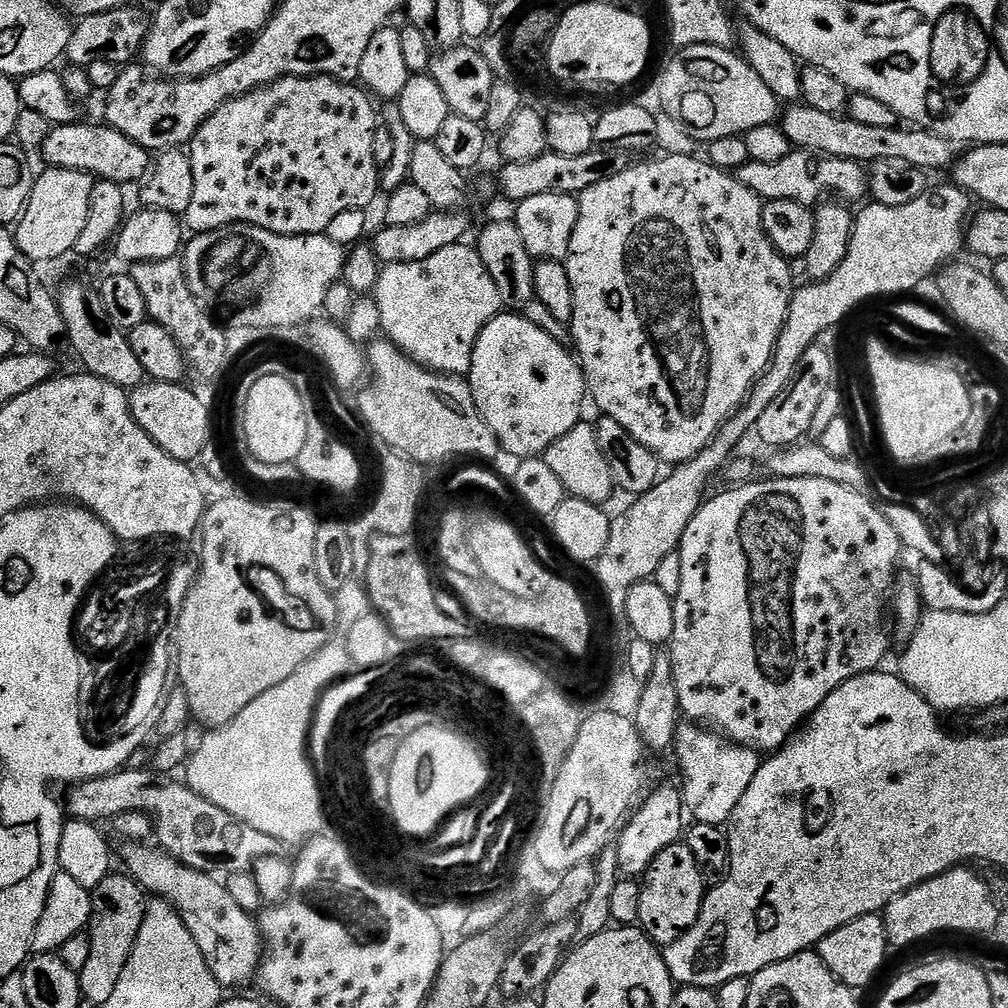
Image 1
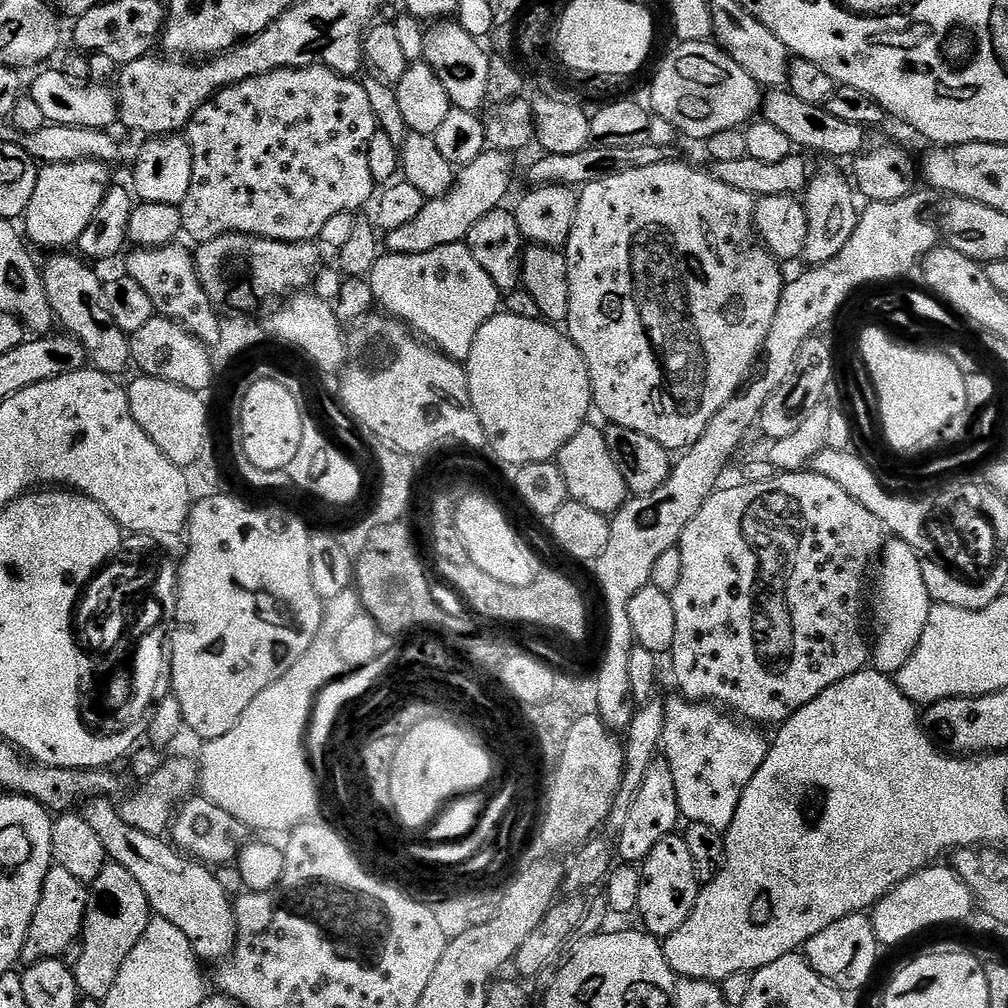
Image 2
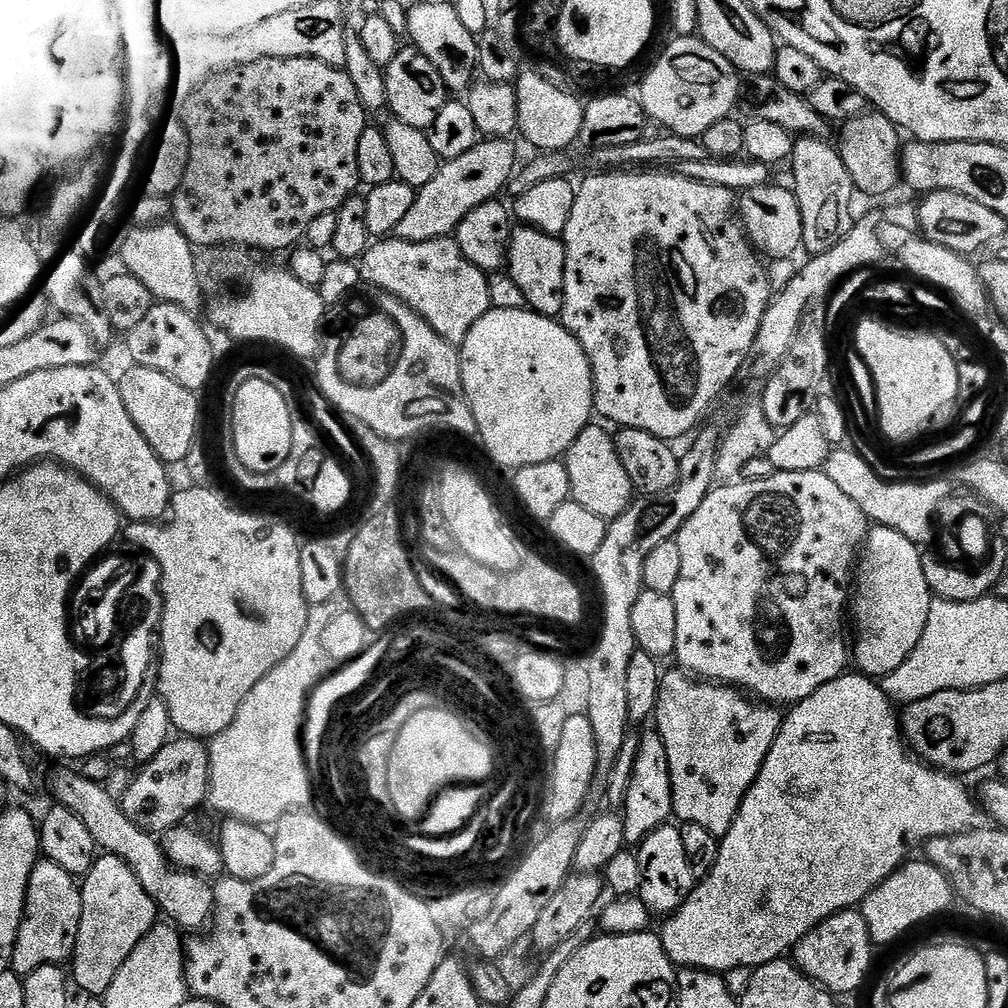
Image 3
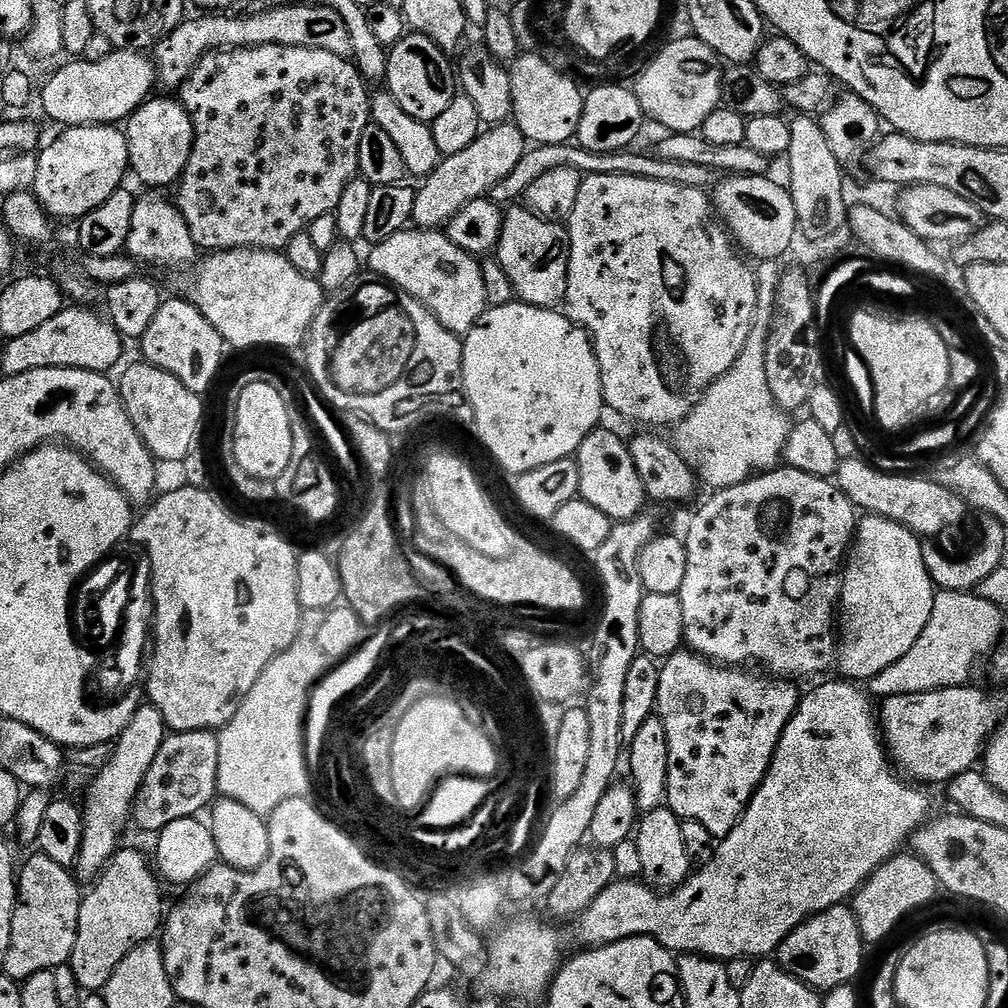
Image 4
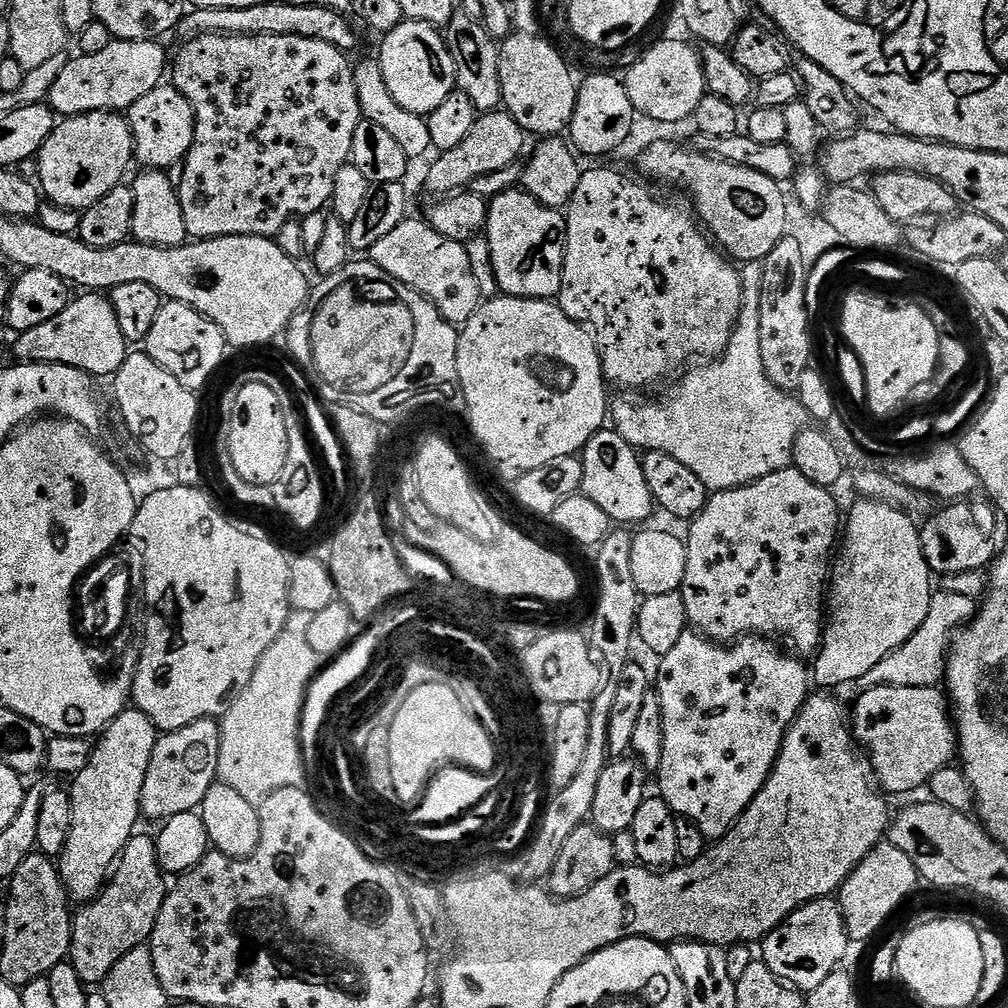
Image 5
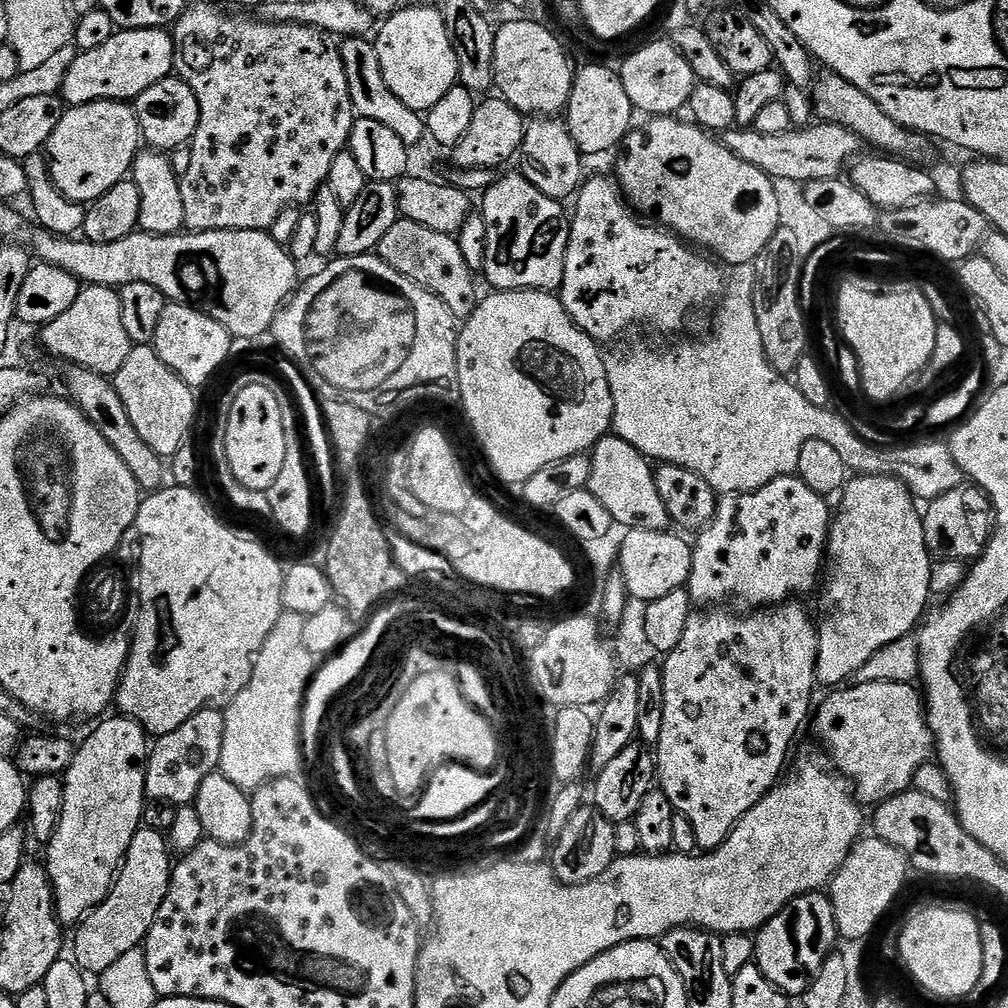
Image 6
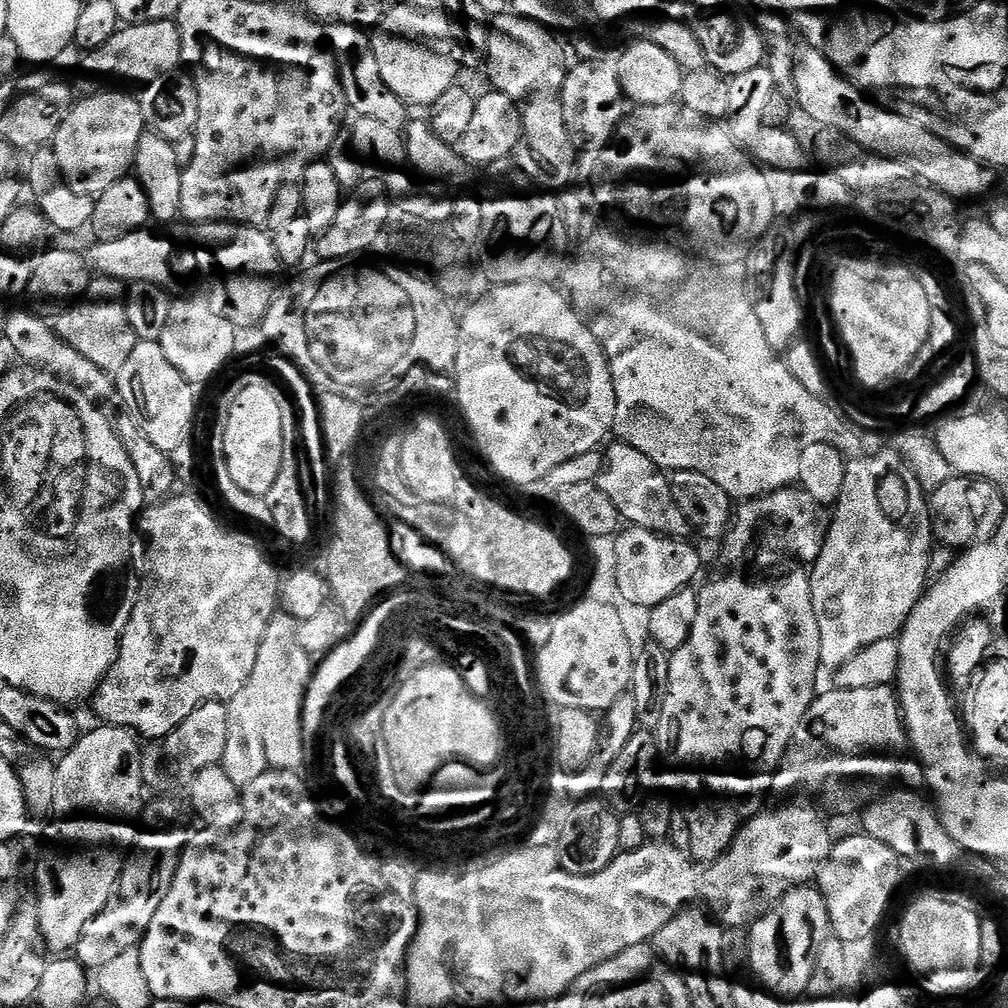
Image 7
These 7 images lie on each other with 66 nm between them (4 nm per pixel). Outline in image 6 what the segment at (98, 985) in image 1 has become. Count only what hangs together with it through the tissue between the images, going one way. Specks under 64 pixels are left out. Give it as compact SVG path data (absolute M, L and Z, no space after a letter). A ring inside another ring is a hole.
M141 826L130 842L120 871L114 877L112 891L75 929L74 962L81 972L103 974L114 966L114 962L118 962L118 958L122 958L122 954L143 945L150 926L154 926L154 918L158 918L158 910L166 898L168 887L172 885L173 867L174 856L165 833Z

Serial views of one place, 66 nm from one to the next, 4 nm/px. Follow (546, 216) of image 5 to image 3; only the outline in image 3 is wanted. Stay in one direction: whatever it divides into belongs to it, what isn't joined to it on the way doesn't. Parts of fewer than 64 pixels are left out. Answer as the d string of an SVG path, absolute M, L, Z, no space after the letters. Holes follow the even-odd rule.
M527 226L517 227L510 239L506 266L508 275L522 290L527 305L544 316L559 317L565 301L565 248L557 237Z

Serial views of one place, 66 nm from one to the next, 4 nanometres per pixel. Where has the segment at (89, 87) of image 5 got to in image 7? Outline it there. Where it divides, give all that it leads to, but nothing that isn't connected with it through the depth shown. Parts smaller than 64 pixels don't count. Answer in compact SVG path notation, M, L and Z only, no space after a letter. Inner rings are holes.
M175 19L129 23L116 31L106 46L91 49L83 57L82 68L92 76L129 80L132 84L143 86L162 74L177 71L181 67L181 50L180 27L176 25Z

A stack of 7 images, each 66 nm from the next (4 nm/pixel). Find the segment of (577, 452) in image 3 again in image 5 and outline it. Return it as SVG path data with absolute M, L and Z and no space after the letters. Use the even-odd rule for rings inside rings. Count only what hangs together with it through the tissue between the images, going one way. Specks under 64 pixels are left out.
M601 430L590 438L580 456L582 462L582 492L606 510L609 521L620 526L640 524L648 520L654 513L654 501L650 494L650 486L646 486L646 474L642 474L642 456L637 449L631 448L614 430Z

